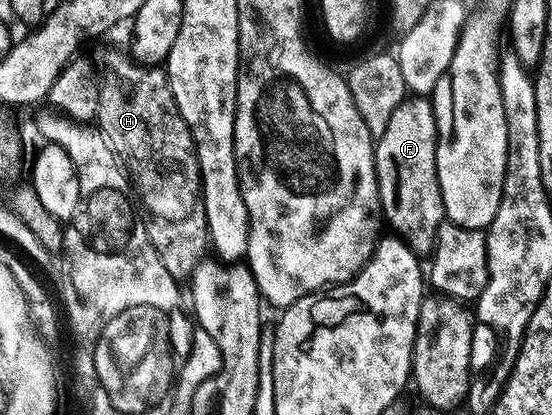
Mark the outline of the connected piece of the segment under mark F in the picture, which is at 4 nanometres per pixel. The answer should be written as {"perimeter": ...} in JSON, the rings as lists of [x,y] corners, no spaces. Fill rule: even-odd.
{"perimeter":[[[424,96],[405,97],[404,102],[398,104],[390,116],[386,132],[375,139],[374,145],[383,221],[393,221],[391,233],[401,238],[417,256],[431,255],[436,248],[438,228],[446,221],[442,188],[438,184],[436,117],[431,101]],[[412,194],[420,194],[420,218],[404,218],[412,206]]]}

